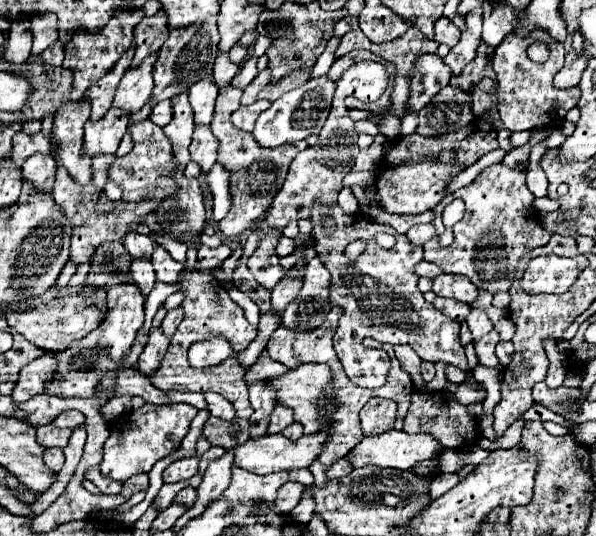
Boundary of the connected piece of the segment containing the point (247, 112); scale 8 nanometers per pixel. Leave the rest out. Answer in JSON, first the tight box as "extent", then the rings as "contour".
{"extent":[231,100,271,132],"contour":[[[257,100],[257,102],[249,104],[249,106],[241,106],[239,110],[233,112],[231,122],[233,122],[235,128],[245,130],[245,132],[251,132],[251,130],[253,130],[253,124],[255,124],[255,120],[257,120],[257,116],[259,116],[259,112],[267,110],[269,106],[271,106],[269,100]]]}

